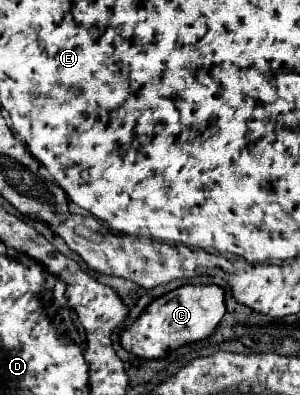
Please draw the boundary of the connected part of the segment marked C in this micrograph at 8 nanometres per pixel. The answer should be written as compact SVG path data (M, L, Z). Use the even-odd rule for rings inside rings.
M182 285L158 299L154 299L140 317L120 333L120 345L138 357L160 359L172 349L186 343L206 339L214 333L226 313L224 291L218 285Z

